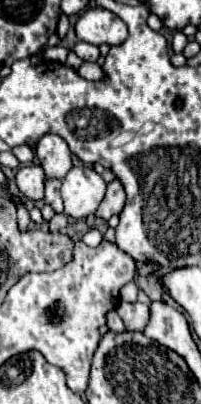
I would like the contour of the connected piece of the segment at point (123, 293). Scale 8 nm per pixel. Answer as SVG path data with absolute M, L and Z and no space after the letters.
M134 281L126 284L121 290L119 294L119 298L121 301L134 303L137 301L138 296L138 287L134 283Z

